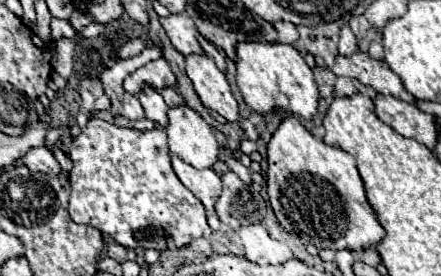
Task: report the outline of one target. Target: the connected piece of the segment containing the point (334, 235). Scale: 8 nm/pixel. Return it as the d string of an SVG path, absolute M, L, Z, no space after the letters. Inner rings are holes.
M287 115L283 119L269 141L267 161L269 203L285 231L295 231L305 243L311 243L317 249L349 249L355 253L377 247L377 243L385 237L385 229L367 201L355 159L343 149L315 139L297 117ZM305 173L319 181L299 181Z

